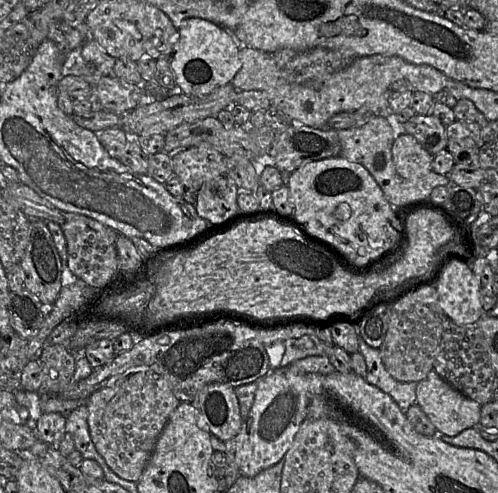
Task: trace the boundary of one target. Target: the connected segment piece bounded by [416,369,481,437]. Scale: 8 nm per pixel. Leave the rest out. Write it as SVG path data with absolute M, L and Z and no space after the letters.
M434 369L417 383L416 404L446 436L457 436L480 420L481 405L452 387Z

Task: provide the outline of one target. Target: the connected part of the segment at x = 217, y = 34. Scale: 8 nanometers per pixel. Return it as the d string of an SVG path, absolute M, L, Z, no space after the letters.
M201 18L185 19L177 30L171 68L177 89L188 97L204 97L230 84L241 68L240 47L220 25Z

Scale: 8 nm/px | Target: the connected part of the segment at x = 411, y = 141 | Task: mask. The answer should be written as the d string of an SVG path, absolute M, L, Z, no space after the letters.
M403 133L393 142L392 159L399 176L407 180L418 180L432 171L434 155L414 136Z

